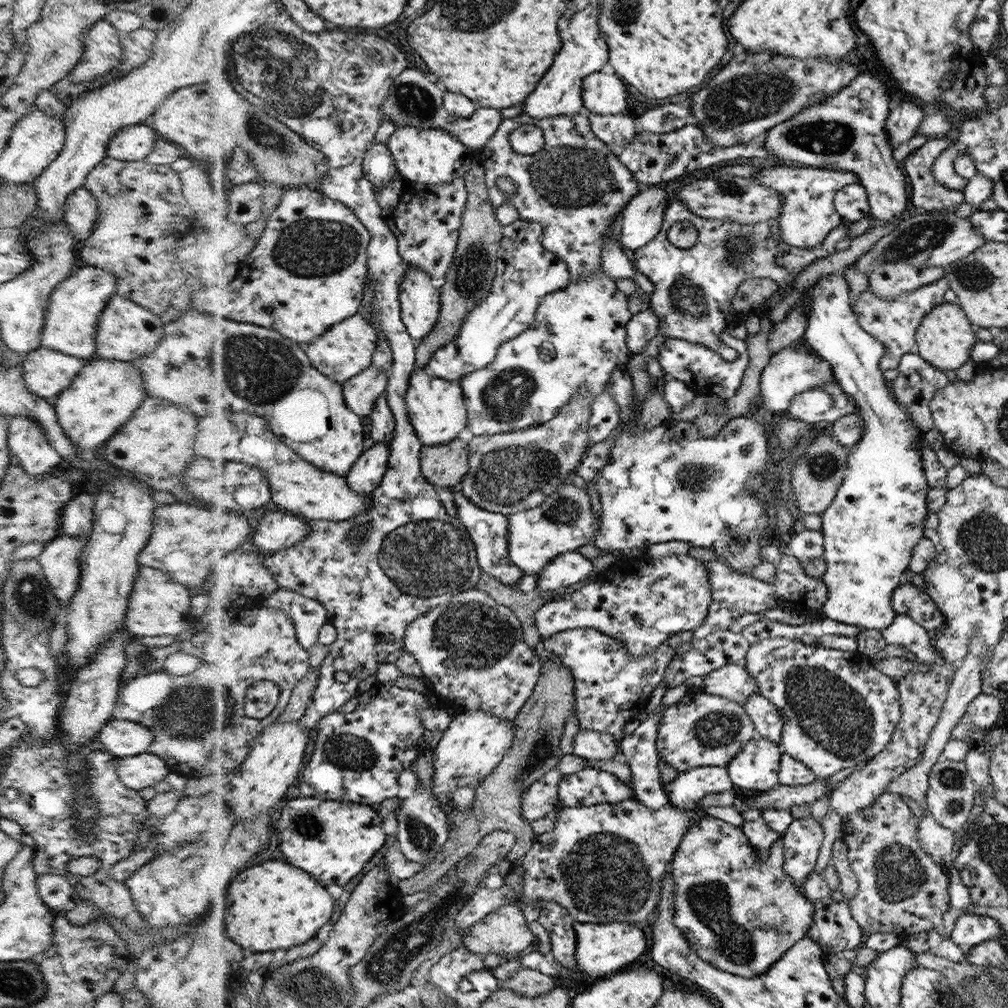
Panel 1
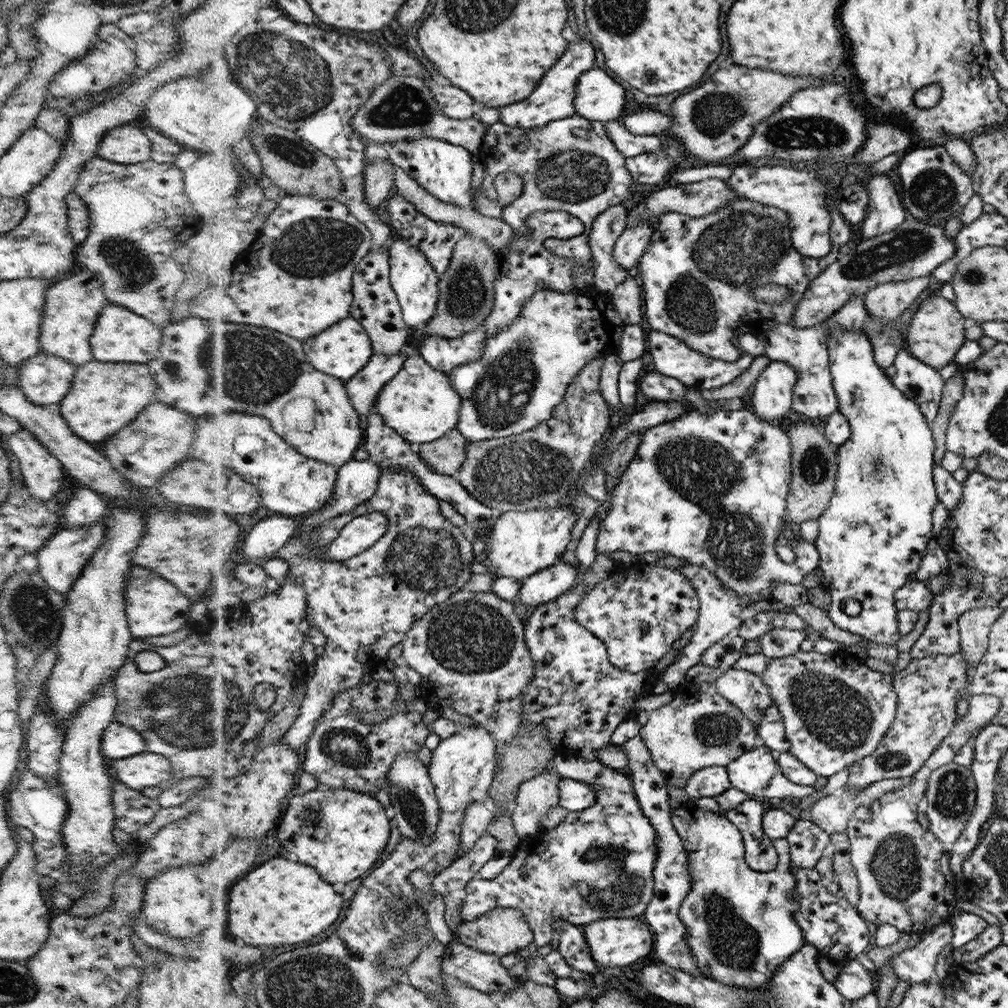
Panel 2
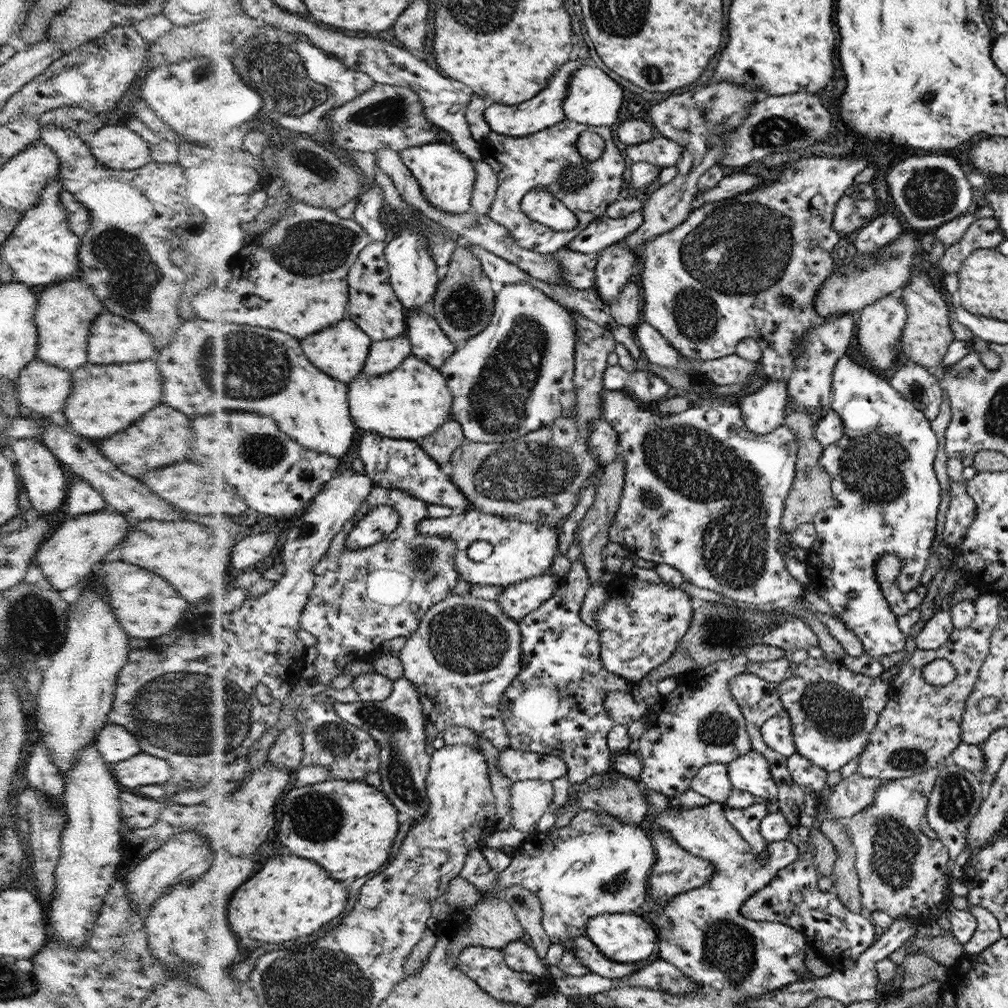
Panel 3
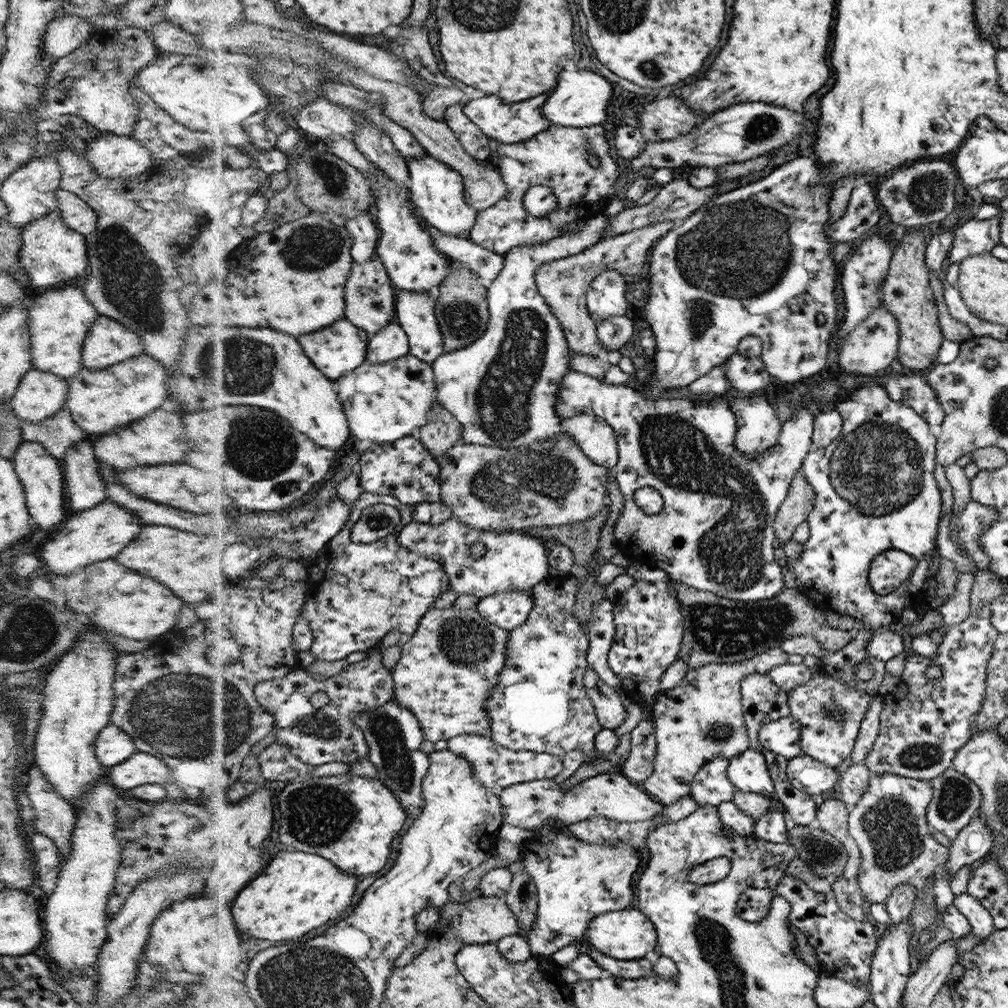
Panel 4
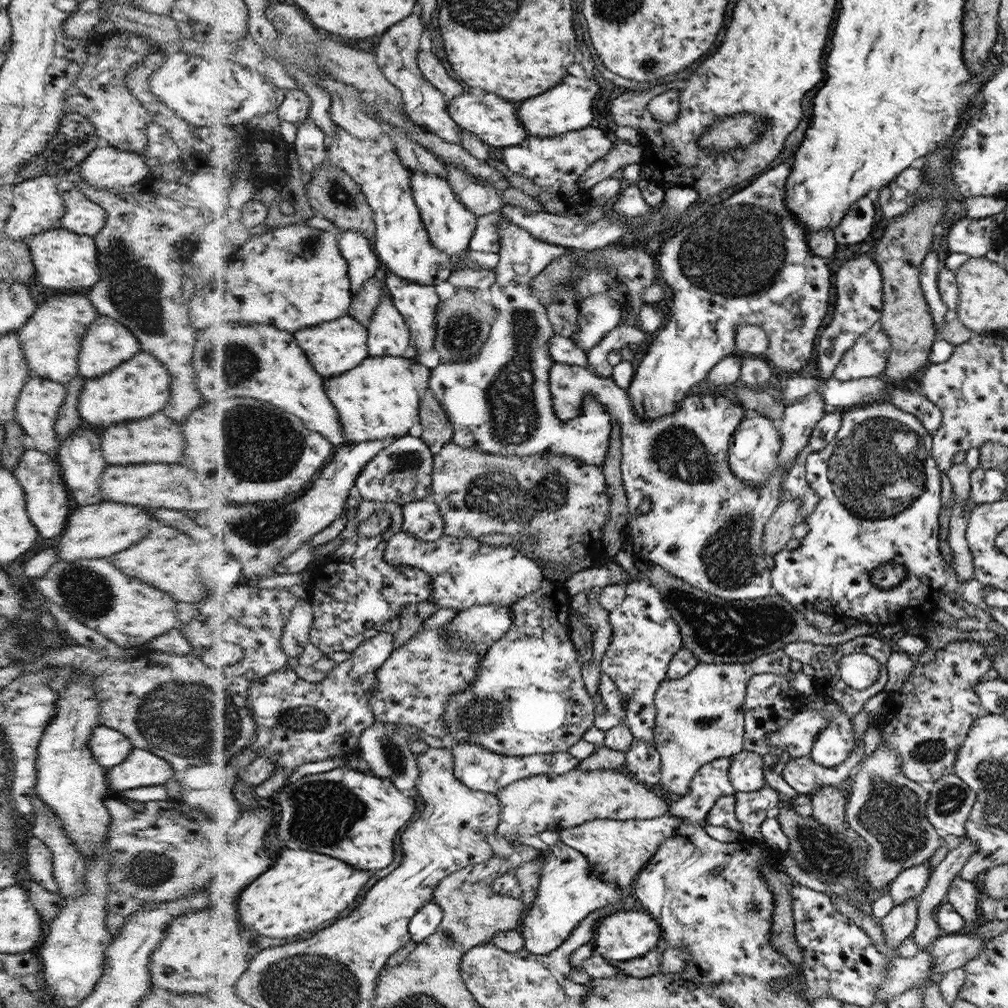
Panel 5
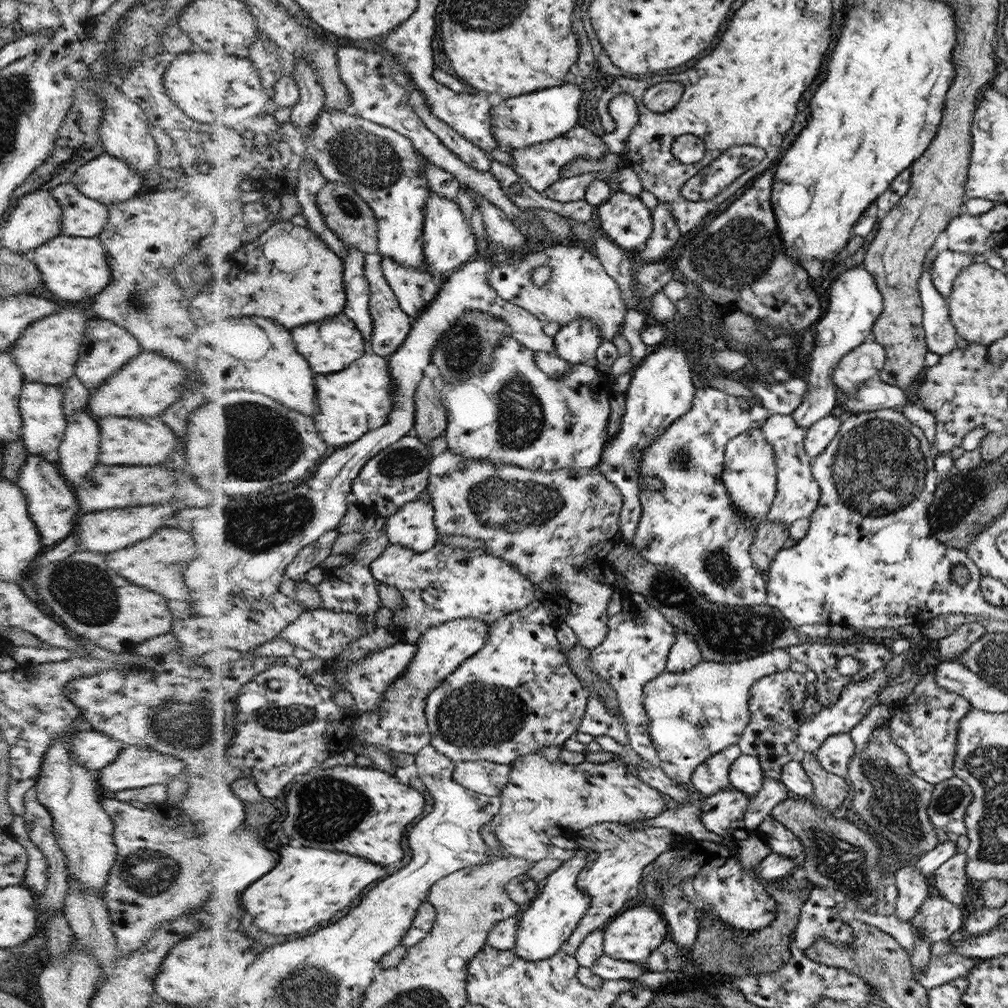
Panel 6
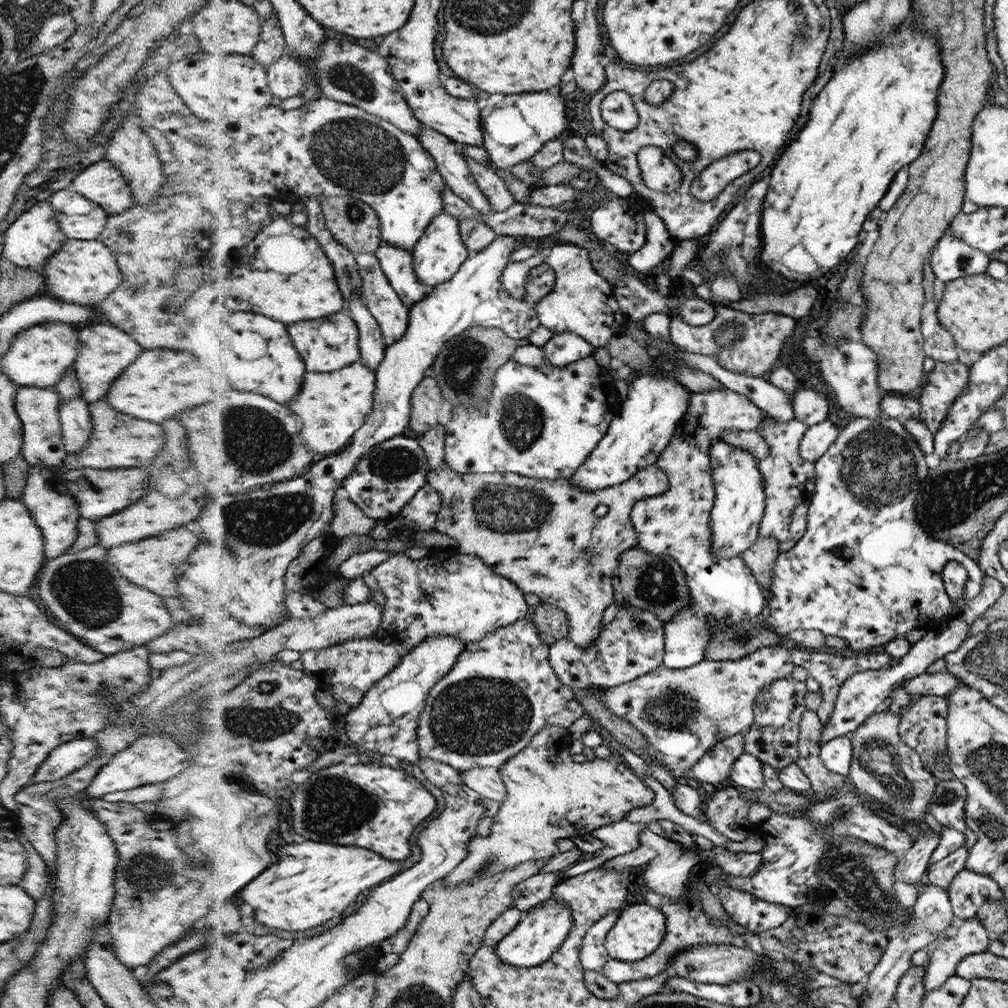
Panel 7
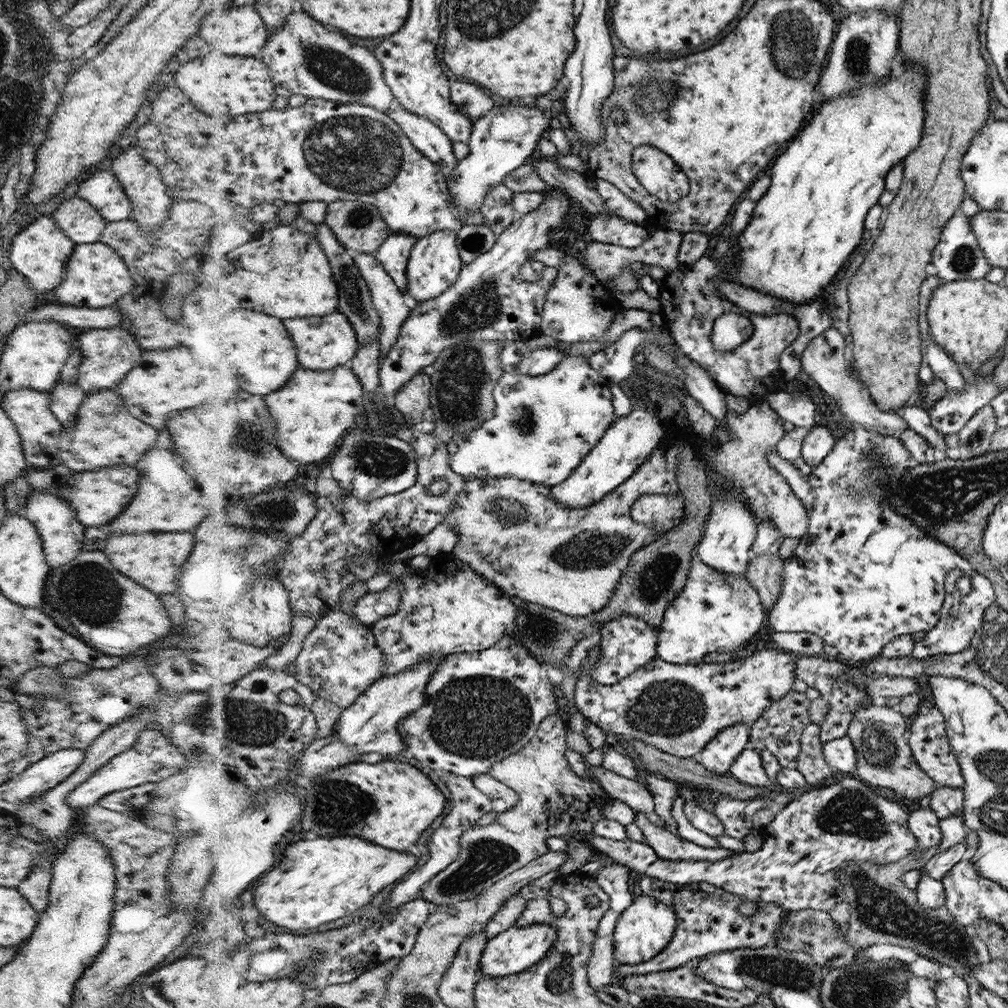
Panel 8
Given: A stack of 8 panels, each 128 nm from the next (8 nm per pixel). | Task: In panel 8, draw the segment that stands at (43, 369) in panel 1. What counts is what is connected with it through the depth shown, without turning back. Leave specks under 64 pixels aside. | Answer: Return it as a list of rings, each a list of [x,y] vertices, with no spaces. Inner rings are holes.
[[[21,388],[5,391],[1,407],[6,416],[16,425],[22,442],[23,453],[31,468],[49,469],[62,464],[59,460],[58,442],[60,442],[63,426],[50,410],[51,393]]]

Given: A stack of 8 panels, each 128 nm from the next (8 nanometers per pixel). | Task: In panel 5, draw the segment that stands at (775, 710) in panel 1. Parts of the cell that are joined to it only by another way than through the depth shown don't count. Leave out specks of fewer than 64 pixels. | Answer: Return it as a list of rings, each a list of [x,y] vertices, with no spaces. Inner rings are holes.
[[[820,709],[804,710],[794,716],[785,727],[779,728],[776,732],[771,732],[767,736],[767,741],[776,746],[779,751],[789,753],[794,759],[807,756],[813,750],[814,739],[817,738],[821,730],[824,730],[830,724],[830,721],[829,716]]]

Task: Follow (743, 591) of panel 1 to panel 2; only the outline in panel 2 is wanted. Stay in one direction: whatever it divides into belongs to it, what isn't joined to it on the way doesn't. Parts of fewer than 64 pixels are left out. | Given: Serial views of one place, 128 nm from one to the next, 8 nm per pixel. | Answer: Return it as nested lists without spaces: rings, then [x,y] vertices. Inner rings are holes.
[[[690,564],[683,565],[677,568],[681,574],[688,576],[690,581],[693,582],[695,588],[698,590],[700,596],[700,616],[694,627],[695,631],[691,641],[681,650],[681,653],[677,656],[676,662],[670,665],[664,673],[661,675],[661,679],[669,684],[669,687],[674,689],[685,681],[686,671],[692,668],[695,664],[701,662],[702,655],[705,654],[706,649],[713,646],[724,635],[732,634],[736,632],[740,624],[740,613],[747,609],[747,606],[756,602],[758,599],[764,599],[762,596],[755,596],[755,598],[749,598],[749,596],[739,596],[738,593],[734,593],[730,590],[729,586],[724,586],[718,581],[717,576],[713,575],[708,568],[704,565]]]

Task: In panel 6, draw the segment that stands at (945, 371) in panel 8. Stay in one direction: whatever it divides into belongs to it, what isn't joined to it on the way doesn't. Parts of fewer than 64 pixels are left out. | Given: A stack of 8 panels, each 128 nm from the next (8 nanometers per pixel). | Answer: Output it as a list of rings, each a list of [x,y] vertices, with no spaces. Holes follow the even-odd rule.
[[[927,272],[922,273],[920,293],[925,304],[925,340],[929,352],[944,356],[957,348],[957,333],[950,321],[947,297],[938,292],[931,273]]]

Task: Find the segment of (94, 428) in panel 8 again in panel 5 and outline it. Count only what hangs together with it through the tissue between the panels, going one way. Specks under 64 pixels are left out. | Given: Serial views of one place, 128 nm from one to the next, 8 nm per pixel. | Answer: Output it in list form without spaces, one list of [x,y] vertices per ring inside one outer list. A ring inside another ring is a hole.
[[[162,412],[142,418],[142,420],[130,420],[122,424],[114,424],[104,428],[102,432],[102,452],[104,460],[108,464],[140,464],[140,462],[180,462],[180,456],[184,454],[186,440],[180,432],[180,428]]]

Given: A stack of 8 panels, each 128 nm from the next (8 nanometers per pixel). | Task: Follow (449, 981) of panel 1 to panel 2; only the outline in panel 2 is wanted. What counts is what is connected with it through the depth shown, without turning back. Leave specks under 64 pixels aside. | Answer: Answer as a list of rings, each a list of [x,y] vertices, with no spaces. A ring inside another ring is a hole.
[[[458,942],[448,944],[443,959],[445,974],[454,975],[480,992],[510,992],[523,983],[510,977],[501,957]]]

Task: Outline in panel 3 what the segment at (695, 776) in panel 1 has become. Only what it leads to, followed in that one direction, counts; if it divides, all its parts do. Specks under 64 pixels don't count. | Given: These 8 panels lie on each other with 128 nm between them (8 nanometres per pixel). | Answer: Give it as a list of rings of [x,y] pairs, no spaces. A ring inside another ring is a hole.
[[[722,763],[707,764],[697,772],[692,790],[704,796],[710,803],[726,804],[733,793],[733,784],[729,780],[728,765]]]

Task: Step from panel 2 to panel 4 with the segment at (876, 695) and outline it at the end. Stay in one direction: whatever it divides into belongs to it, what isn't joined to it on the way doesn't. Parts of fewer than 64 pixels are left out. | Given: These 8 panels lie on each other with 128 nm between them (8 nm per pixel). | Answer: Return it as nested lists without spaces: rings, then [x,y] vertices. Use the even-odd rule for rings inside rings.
[[[818,664],[811,669],[812,678],[806,684],[787,691],[789,707],[793,717],[801,724],[804,754],[836,768],[845,758],[850,757],[862,718],[877,694],[866,692],[856,685],[845,684],[840,677],[830,676]]]

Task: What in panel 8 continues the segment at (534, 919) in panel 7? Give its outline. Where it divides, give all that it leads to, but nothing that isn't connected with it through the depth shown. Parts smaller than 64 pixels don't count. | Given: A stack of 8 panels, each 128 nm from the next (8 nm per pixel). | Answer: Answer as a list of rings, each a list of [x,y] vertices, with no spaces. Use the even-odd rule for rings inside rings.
[[[533,924],[526,927],[514,925],[502,934],[494,936],[492,940],[487,940],[480,959],[479,974],[496,978],[526,971],[549,954],[549,950],[557,943],[557,936],[558,930],[552,924]]]

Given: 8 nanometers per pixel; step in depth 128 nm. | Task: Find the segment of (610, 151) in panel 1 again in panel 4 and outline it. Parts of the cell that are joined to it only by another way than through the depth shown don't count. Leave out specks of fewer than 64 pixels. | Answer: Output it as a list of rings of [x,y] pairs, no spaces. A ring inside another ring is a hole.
[[[552,124],[532,139],[521,143],[504,144],[492,138],[489,147],[491,153],[488,161],[501,174],[509,191],[494,206],[477,213],[476,226],[466,237],[496,254],[503,255],[511,248],[526,243],[546,243],[547,240],[566,234],[570,223],[588,221],[604,214],[612,198],[612,182],[619,178],[618,164],[610,156],[610,144],[601,125],[570,127]],[[589,152],[596,154],[600,161],[598,168],[588,163]],[[537,186],[551,188],[558,203],[557,209],[543,217],[532,216],[524,205],[529,188]]]

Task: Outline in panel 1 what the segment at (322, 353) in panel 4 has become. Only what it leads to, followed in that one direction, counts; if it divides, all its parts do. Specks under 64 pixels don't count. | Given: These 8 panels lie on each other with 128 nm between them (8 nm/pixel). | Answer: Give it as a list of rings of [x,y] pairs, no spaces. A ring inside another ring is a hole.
[[[358,314],[336,324],[318,341],[307,345],[306,350],[315,368],[344,385],[373,367],[378,346],[380,346],[380,333],[363,315]]]

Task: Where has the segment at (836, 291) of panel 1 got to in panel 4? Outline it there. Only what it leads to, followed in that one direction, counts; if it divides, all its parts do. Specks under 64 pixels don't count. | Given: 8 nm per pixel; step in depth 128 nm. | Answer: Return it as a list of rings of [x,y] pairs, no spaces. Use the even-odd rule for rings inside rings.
[[[861,378],[861,384],[859,386],[857,384],[855,389],[852,390],[846,398],[840,399],[833,407],[840,413],[843,420],[843,427],[840,436],[838,436],[838,439],[833,444],[826,446],[823,450],[813,448],[801,464],[800,470],[805,473],[805,476],[808,477],[808,481],[810,481],[813,488],[816,489],[817,498],[816,504],[812,512],[810,512],[808,520],[806,520],[809,526],[810,536],[803,544],[803,552],[798,558],[788,557],[786,568],[789,568],[789,571],[794,574],[796,584],[800,584],[798,590],[809,597],[818,608],[826,611],[832,610],[832,612],[838,612],[838,614],[841,615],[858,618],[858,620],[862,620],[865,624],[872,627],[874,629],[874,632],[870,631],[872,640],[867,642],[868,654],[886,662],[890,660],[890,658],[894,658],[894,656],[898,656],[898,654],[905,652],[902,633],[889,631],[887,628],[892,622],[896,623],[900,620],[901,610],[903,608],[912,607],[912,609],[915,609],[914,602],[916,602],[916,598],[918,598],[920,592],[922,592],[922,586],[924,586],[926,576],[928,576],[928,572],[930,572],[932,556],[934,556],[934,552],[936,552],[936,530],[938,530],[938,518],[940,518],[940,514],[942,514],[940,510],[942,510],[943,503],[942,500],[940,500],[941,487],[939,484],[936,484],[936,480],[934,480],[934,466],[936,466],[937,461],[934,460],[934,454],[936,454],[936,438],[932,436],[932,432],[930,432],[930,428],[928,428],[928,421],[925,417],[922,417],[915,409],[910,408],[910,405],[903,405],[895,401],[889,396],[889,393],[886,392],[886,388],[875,385],[872,382],[864,382],[863,378]],[[889,550],[900,550],[913,556],[917,560],[917,567],[894,592],[888,595],[878,595],[874,593],[872,584],[869,580],[869,570],[873,560],[876,559],[878,555]]]

